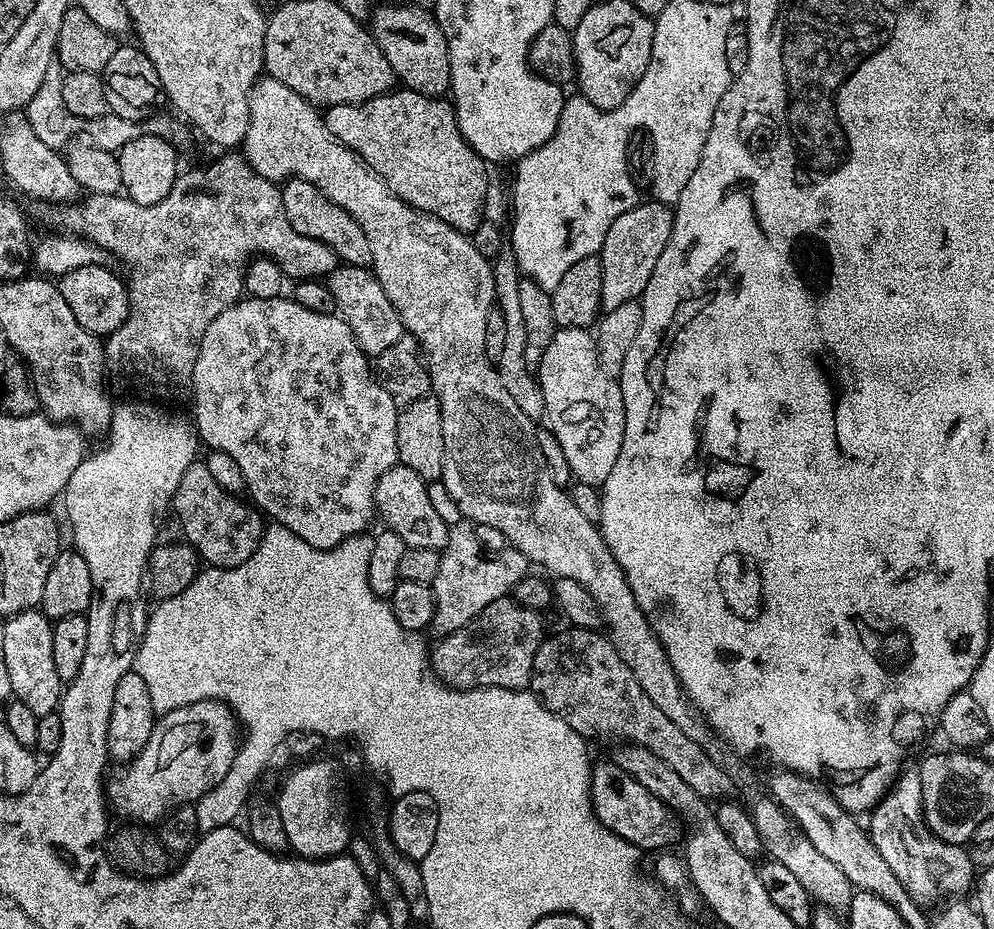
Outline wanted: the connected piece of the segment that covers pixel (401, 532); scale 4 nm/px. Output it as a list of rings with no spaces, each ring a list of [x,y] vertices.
[[[397,462],[393,468],[386,470],[386,474],[382,474],[382,478],[378,478],[376,510],[379,519],[384,519],[383,527],[398,534],[405,546],[437,550],[446,546],[450,525],[442,520],[442,514],[434,510],[426,481],[404,464]]]

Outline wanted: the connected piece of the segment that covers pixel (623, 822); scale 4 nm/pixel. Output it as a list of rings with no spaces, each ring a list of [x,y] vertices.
[[[614,762],[608,764],[593,763],[592,781],[590,782],[592,795],[592,812],[618,838],[630,842],[634,847],[647,850],[647,848],[664,848],[679,841],[680,824],[675,812],[667,808],[663,800],[659,800],[642,786],[626,770],[622,770]]]

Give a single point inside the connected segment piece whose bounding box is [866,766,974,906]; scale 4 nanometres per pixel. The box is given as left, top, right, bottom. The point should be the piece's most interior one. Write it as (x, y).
(928, 867)

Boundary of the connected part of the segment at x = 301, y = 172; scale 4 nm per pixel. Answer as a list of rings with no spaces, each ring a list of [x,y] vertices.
[[[265,75],[252,87],[248,101],[250,126],[246,130],[242,145],[242,155],[248,165],[258,174],[262,174],[262,178],[273,182],[293,178],[310,182],[326,198],[342,206],[342,210],[346,210],[346,214],[350,214],[350,218],[354,218],[354,222],[362,226],[362,234],[366,234],[370,241],[371,271],[398,310],[407,335],[413,336],[420,343],[420,351],[428,370],[430,392],[440,403],[442,410],[444,469],[440,480],[458,504],[463,519],[472,521],[473,525],[485,524],[486,527],[501,532],[508,539],[505,541],[518,549],[533,565],[541,564],[545,573],[553,572],[553,577],[573,579],[590,592],[600,608],[600,619],[608,639],[611,640],[614,650],[622,654],[622,662],[630,666],[630,674],[638,678],[638,686],[642,686],[642,690],[650,694],[650,702],[654,702],[654,706],[658,706],[658,710],[662,710],[662,714],[666,714],[666,718],[670,718],[670,722],[674,722],[674,726],[678,726],[678,730],[682,730],[686,738],[694,738],[694,742],[698,742],[698,746],[702,746],[702,750],[710,754],[717,766],[724,769],[739,791],[741,788],[742,791],[748,792],[746,807],[764,852],[771,859],[782,862],[782,866],[786,866],[786,870],[790,870],[790,874],[794,874],[794,878],[802,882],[802,886],[817,905],[833,910],[851,908],[854,889],[850,878],[846,878],[846,874],[842,874],[842,870],[838,870],[838,866],[834,866],[830,858],[818,854],[818,850],[810,846],[806,834],[792,821],[784,807],[765,791],[761,781],[760,784],[756,781],[755,774],[744,765],[747,763],[733,754],[728,745],[708,727],[708,721],[692,705],[691,698],[684,694],[684,688],[678,682],[678,674],[674,674],[674,666],[670,666],[670,658],[662,642],[652,633],[652,625],[648,623],[646,614],[642,614],[642,606],[638,606],[634,590],[630,590],[630,582],[624,577],[624,571],[606,546],[599,527],[590,518],[585,518],[579,512],[578,506],[574,506],[571,495],[560,488],[554,478],[550,478],[546,458],[536,445],[537,425],[529,416],[522,414],[522,409],[514,402],[514,398],[510,398],[510,393],[502,386],[502,378],[498,378],[495,363],[486,355],[486,320],[496,299],[493,265],[482,254],[478,254],[478,250],[474,250],[471,239],[465,233],[455,232],[438,217],[410,207],[405,200],[393,194],[382,177],[377,176],[346,145],[336,141],[324,125],[323,115],[307,100],[294,94],[290,86],[282,86],[282,82],[278,82],[273,76]]]

